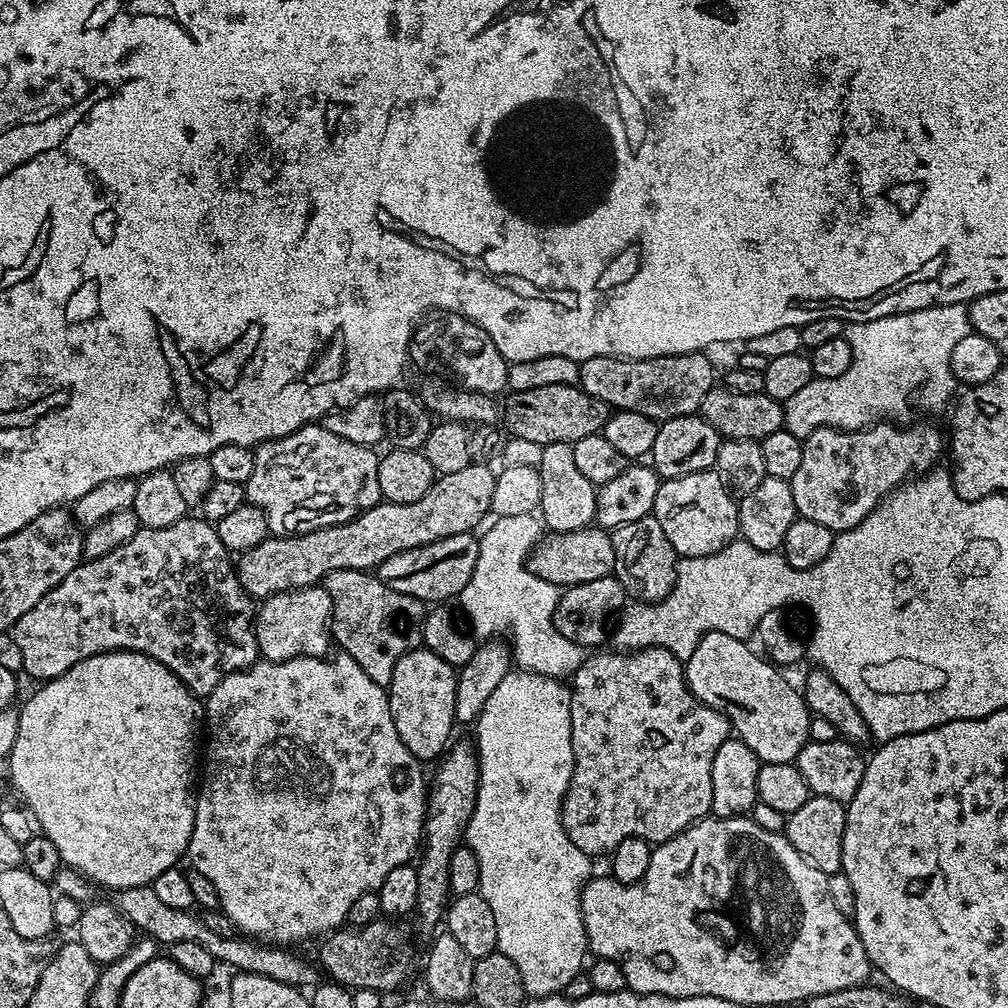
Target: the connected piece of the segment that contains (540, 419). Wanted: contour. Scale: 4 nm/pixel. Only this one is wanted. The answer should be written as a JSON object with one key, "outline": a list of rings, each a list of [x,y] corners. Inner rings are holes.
{"outline":[[[555,384],[538,386],[534,390],[512,392],[508,401],[502,404],[502,420],[512,436],[526,438],[539,444],[570,444],[578,438],[590,438],[603,433],[610,415],[606,402],[590,398],[580,391],[576,384]]]}

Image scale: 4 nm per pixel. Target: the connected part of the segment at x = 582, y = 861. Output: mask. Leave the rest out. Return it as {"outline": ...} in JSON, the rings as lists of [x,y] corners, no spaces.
{"outline":[[[513,670],[506,674],[506,678],[502,678],[502,682],[498,682],[498,687],[494,690],[494,694],[490,694],[486,706],[482,706],[482,714],[476,719],[474,725],[474,731],[476,731],[474,747],[476,755],[480,757],[480,781],[476,791],[476,805],[468,827],[464,829],[464,840],[467,848],[478,858],[478,874],[480,875],[478,891],[482,898],[486,898],[486,902],[494,914],[494,922],[498,926],[497,949],[502,955],[514,962],[514,966],[518,968],[522,976],[527,995],[532,998],[563,993],[566,982],[570,982],[570,978],[581,975],[586,964],[584,956],[589,955],[588,939],[580,909],[580,890],[583,885],[593,879],[592,864],[594,864],[594,860],[582,850],[578,850],[578,846],[574,846],[574,842],[570,842],[570,834],[566,834],[566,830],[562,826],[562,802],[566,790],[570,786],[570,778],[574,774],[571,709],[572,694],[569,685],[563,679],[523,670]]]}

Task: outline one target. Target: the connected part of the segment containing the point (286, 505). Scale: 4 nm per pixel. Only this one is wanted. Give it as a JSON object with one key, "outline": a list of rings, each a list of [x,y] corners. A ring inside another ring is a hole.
{"outline":[[[323,423],[304,424],[294,434],[286,434],[277,440],[268,440],[254,452],[254,470],[250,473],[244,494],[247,503],[266,514],[269,533],[278,536],[301,536],[331,524],[352,520],[368,508],[381,503],[378,462],[381,457],[372,448],[348,442],[338,434],[330,434]]]}

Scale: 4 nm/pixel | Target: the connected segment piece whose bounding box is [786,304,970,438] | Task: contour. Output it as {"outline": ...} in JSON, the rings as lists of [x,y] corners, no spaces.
{"outline":[[[939,304],[897,316],[849,323],[846,338],[852,351],[850,370],[846,370],[846,374],[841,374],[839,378],[814,378],[802,386],[802,390],[798,390],[798,394],[786,402],[787,427],[803,438],[819,428],[843,428],[845,432],[854,432],[857,428],[867,428],[869,424],[877,422],[895,422],[908,426],[919,417],[916,416],[919,412],[940,412],[944,407],[947,409],[958,389],[956,375],[950,366],[950,354],[954,354],[954,346],[962,342],[969,331],[968,310],[962,304]]]}

